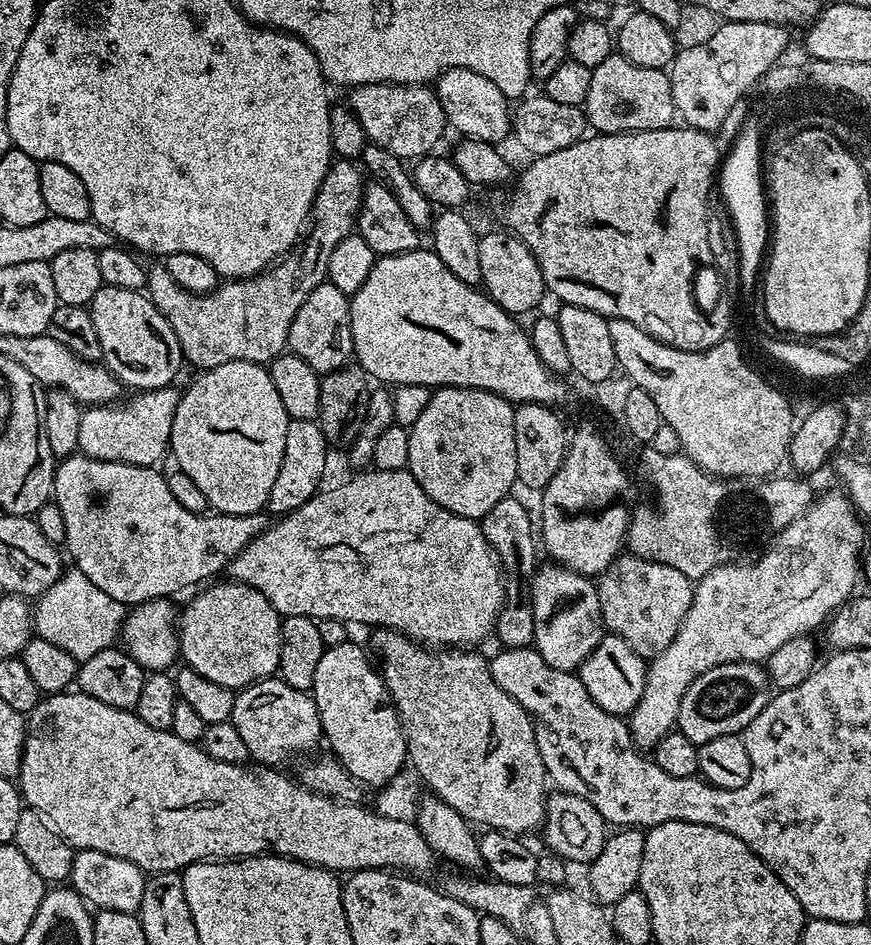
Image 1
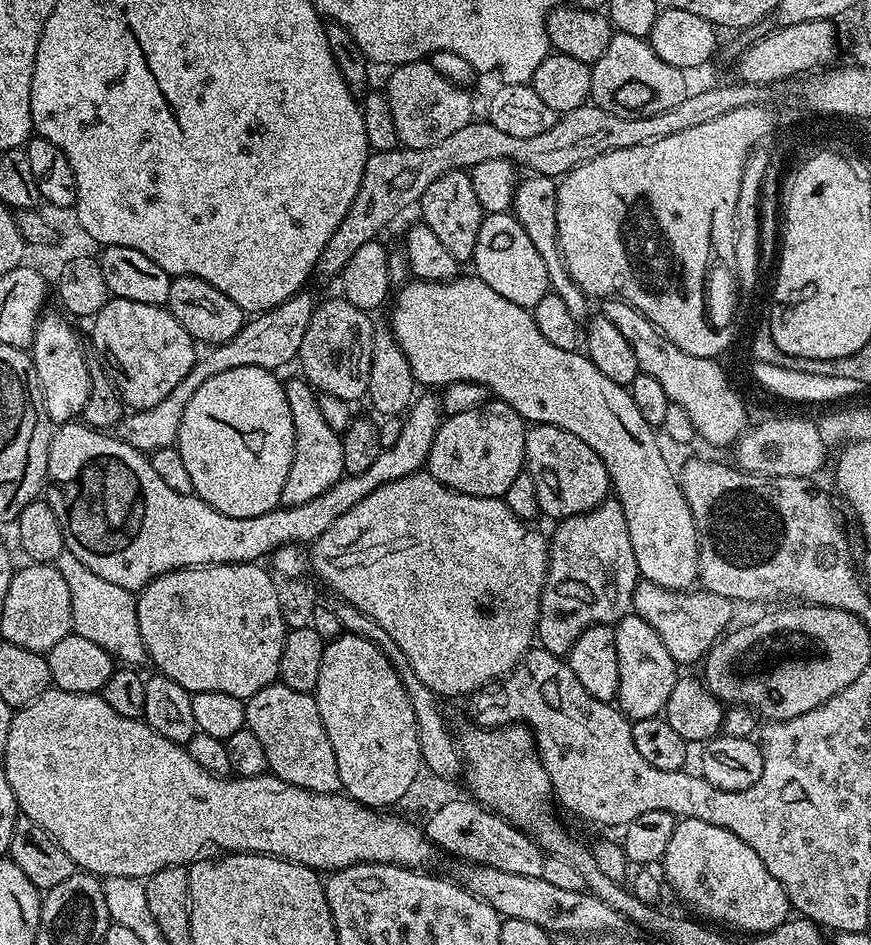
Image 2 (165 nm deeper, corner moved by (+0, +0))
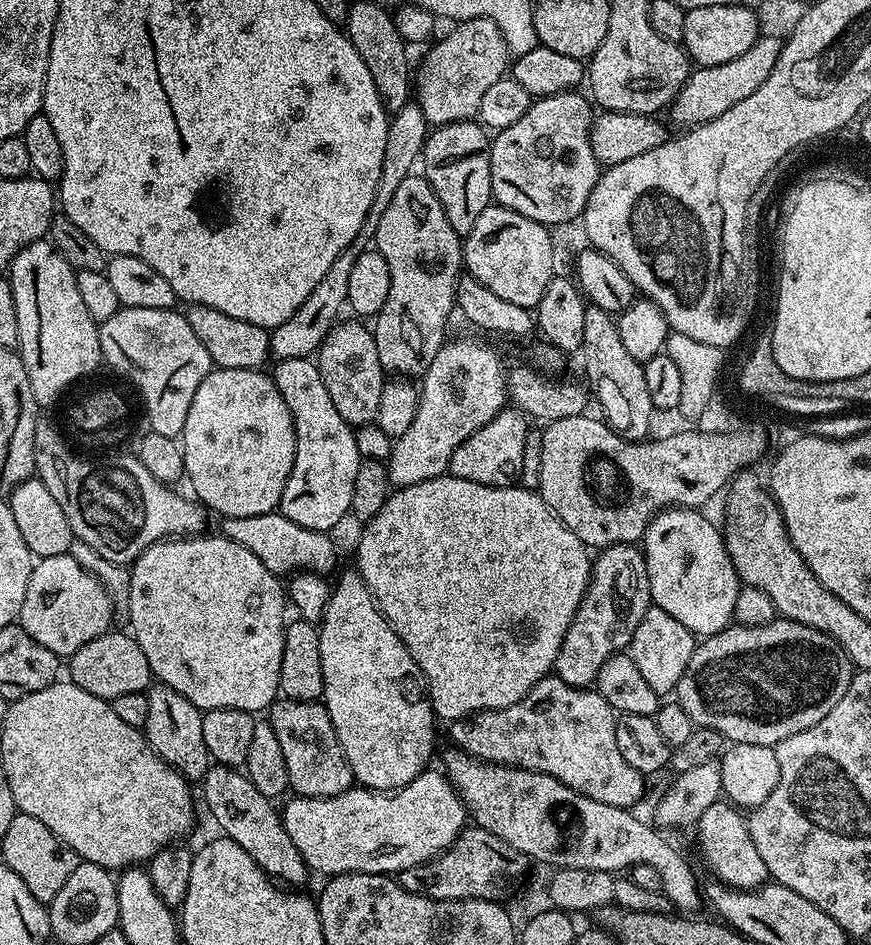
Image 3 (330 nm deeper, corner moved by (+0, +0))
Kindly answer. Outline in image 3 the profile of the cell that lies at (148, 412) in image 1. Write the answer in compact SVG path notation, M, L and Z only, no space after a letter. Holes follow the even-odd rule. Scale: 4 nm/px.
M414 102L402 106L402 110L391 113L388 129L386 130L386 154L382 154L382 174L378 178L378 186L374 190L374 202L366 214L366 220L362 222L362 228L354 238L354 242L338 258L334 258L334 266L326 270L322 282L314 286L310 298L290 314L286 322L270 332L270 352L276 360L289 360L290 358L312 358L320 351L320 344L330 334L330 330L341 319L340 311L345 311L348 302L348 285L350 273L354 262L358 262L358 254L362 254L373 243L378 230L378 218L390 206L390 198L394 198L394 190L402 186L406 177L413 175L415 166L421 159L424 142L428 138L430 125L422 114L422 110Z

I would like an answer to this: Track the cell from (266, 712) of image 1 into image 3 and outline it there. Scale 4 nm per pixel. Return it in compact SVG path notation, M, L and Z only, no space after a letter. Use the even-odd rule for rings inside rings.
M280 698L272 705L266 719L270 726L274 726L274 734L277 735L282 749L282 758L286 758L288 786L295 795L306 798L330 798L353 787L350 762L346 762L346 754L338 742L338 734L334 734L334 722L330 722L330 714L325 710L323 703L315 700Z

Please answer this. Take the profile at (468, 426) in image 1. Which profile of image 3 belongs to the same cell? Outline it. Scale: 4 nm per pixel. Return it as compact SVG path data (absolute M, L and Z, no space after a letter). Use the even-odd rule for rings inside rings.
M505 406L486 426L474 430L450 458L448 472L470 482L489 484L495 488L510 488L519 481L522 470L522 446L526 446L526 434L530 424L523 412L512 406Z

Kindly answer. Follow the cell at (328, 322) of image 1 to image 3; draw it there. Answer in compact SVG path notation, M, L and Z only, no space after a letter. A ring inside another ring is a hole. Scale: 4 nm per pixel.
M345 319L338 322L326 334L320 344L318 363L322 382L326 382L326 391L334 402L338 414L346 423L359 426L371 424L378 414L378 401L382 398L382 390L386 383L386 373L382 362L378 362L378 346L372 337L373 329L359 319Z

